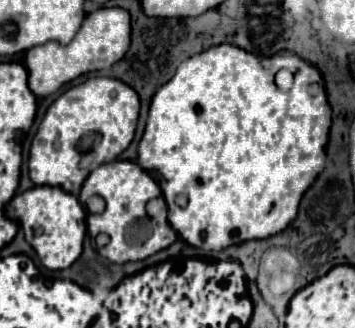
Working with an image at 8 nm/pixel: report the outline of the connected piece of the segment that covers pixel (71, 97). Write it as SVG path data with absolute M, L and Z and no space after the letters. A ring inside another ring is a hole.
M93 77L67 89L45 113L29 151L29 177L35 185L61 187L77 195L87 175L109 161L115 161L135 137L139 97L131 87L109 77Z

